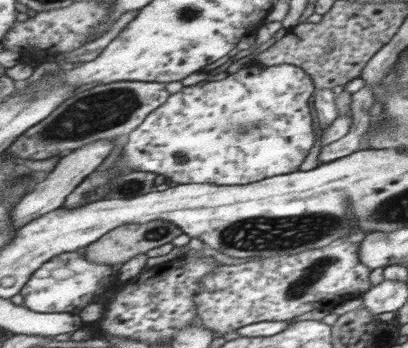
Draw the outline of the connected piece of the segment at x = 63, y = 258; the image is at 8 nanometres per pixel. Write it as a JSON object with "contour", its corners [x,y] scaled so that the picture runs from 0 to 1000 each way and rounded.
{"contour":[[[186,718],[127,736],[127,744],[59,816],[49,845],[59,856],[59,876],[78,894],[191,902],[191,894],[216,888],[216,876],[235,876],[235,868],[257,871],[257,842],[267,842],[279,825],[287,828],[292,816],[292,779],[284,782],[272,761],[225,753],[216,747],[211,727]]]}

